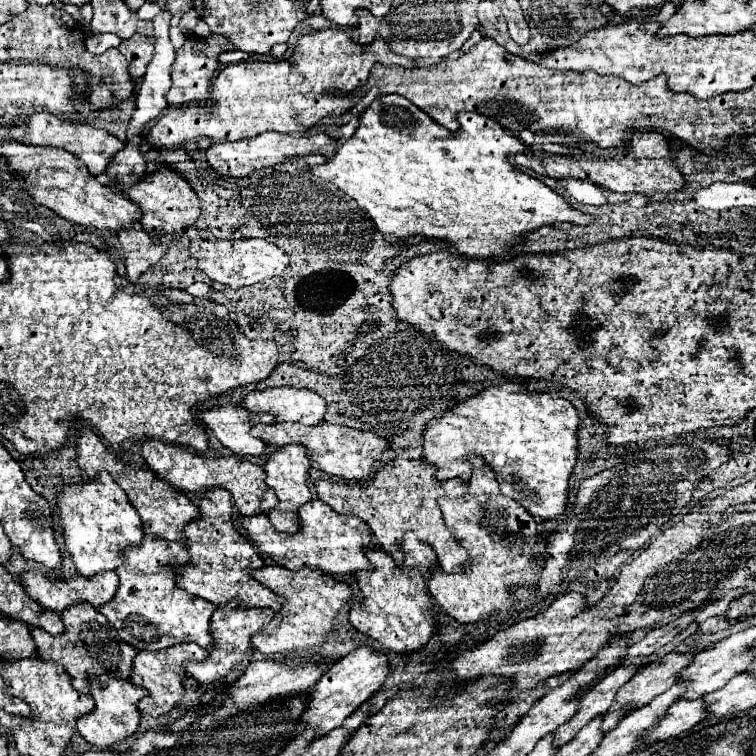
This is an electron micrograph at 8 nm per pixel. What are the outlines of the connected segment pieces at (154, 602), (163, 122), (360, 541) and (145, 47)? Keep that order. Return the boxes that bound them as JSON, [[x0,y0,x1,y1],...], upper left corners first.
[[100,536,216,652],[146,30,414,148],[242,500,374,576],[118,34,154,78]]

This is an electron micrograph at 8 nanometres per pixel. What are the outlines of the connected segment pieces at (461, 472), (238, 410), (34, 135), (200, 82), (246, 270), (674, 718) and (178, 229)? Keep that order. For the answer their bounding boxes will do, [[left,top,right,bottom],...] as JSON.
[[424,384,580,520],[200,406,274,456],[26,112,126,176],[168,34,226,104],[190,230,290,288],[644,696,708,744],[126,168,200,240]]

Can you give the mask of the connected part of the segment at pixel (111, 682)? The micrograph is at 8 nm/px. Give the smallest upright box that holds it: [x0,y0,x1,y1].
[78,676,148,750]

